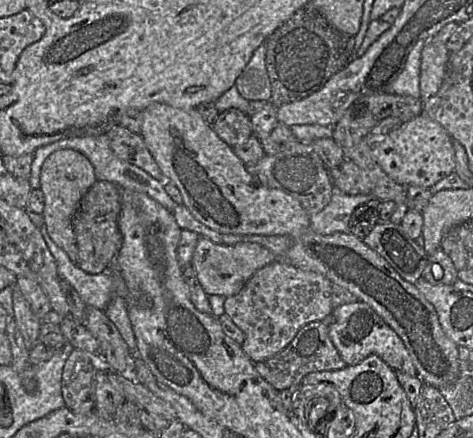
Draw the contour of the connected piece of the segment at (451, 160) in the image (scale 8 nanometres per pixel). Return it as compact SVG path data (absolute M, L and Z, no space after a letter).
M422 114L403 122L381 138L371 138L374 159L396 183L429 189L455 171L455 152L450 134L437 122Z

